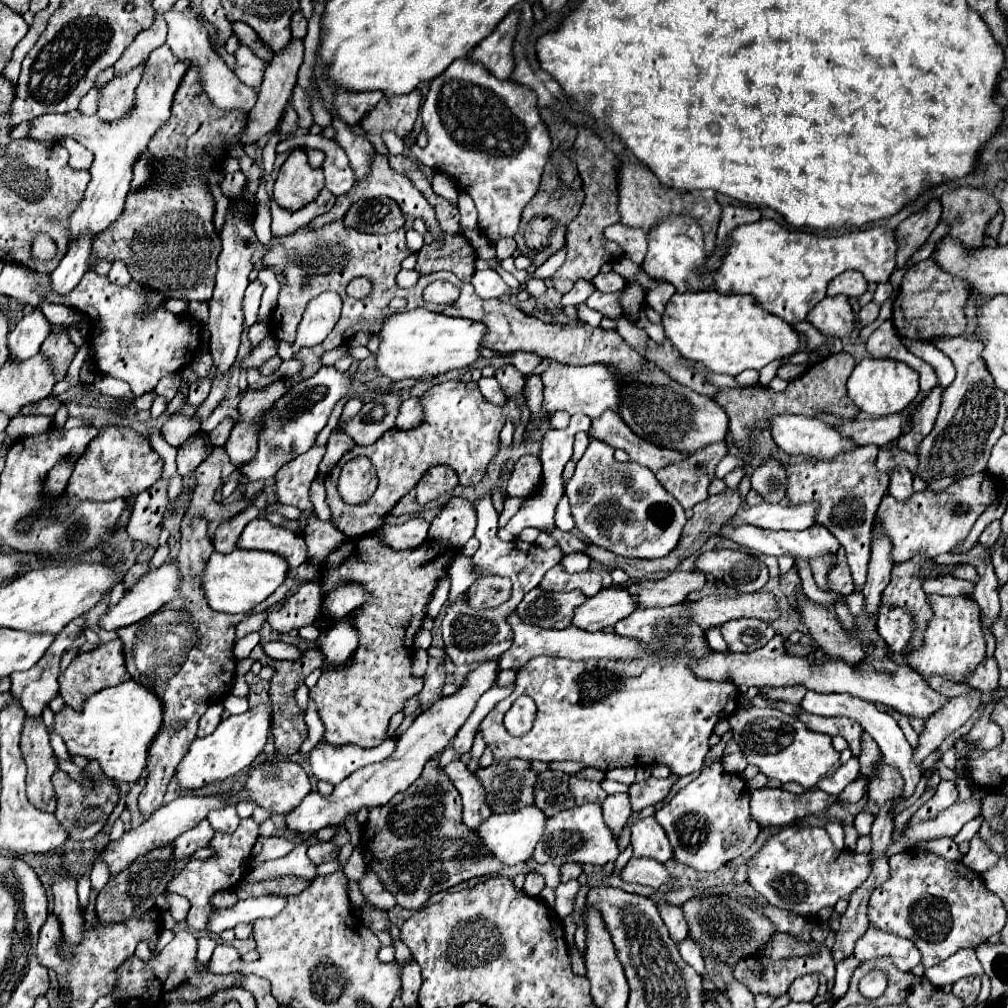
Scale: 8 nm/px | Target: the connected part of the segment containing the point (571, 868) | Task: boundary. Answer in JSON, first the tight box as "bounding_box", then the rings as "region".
{"bounding_box":[561,863,581,881],"region":[[[565,863],[561,867],[561,881],[569,881],[569,879],[577,879],[581,875],[581,865],[579,863]]]}

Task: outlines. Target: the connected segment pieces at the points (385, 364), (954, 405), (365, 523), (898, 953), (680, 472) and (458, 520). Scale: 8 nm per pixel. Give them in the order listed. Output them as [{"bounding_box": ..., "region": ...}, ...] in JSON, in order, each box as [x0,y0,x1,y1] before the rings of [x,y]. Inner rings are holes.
[{"bounding_box":[375,309,487,381],"region":[[[429,309],[395,313],[385,321],[383,331],[379,333],[383,341],[377,351],[375,369],[379,369],[391,381],[421,379],[425,375],[441,375],[453,369],[465,371],[481,357],[485,333],[487,329],[479,321],[447,317]]]},{"bounding_box":[917,333,1007,491],"region":[[[977,333],[961,335],[957,339],[943,337],[943,339],[937,339],[933,343],[935,343],[935,347],[939,347],[955,363],[957,379],[953,381],[951,387],[945,389],[943,405],[941,405],[937,423],[935,423],[933,431],[919,445],[919,453],[917,453],[919,455],[919,469],[917,469],[917,475],[929,483],[931,491],[941,491],[959,477],[965,477],[969,473],[987,471],[987,461],[989,461],[991,449],[997,443],[997,439],[1003,435],[1003,423],[1007,419],[1007,405],[1005,405],[1005,393],[1001,393],[1001,389],[997,389],[993,377],[989,377],[989,371],[985,369],[985,361],[981,361],[983,341],[977,339]]]},{"bounding_box":[325,381,521,537],"region":[[[447,381],[441,385],[433,385],[423,395],[423,407],[425,421],[417,429],[391,429],[373,445],[355,447],[351,453],[345,453],[341,461],[333,467],[333,471],[325,477],[327,505],[333,517],[331,521],[347,537],[361,537],[381,527],[383,517],[393,509],[393,505],[415,487],[415,483],[427,469],[435,465],[447,465],[455,469],[461,487],[475,487],[483,479],[489,461],[499,449],[499,433],[507,419],[511,419],[515,427],[521,423],[521,407],[515,399],[507,399],[503,405],[493,405],[487,399],[483,399],[475,381]],[[357,455],[365,455],[375,465],[379,485],[373,497],[365,501],[365,505],[345,505],[337,491],[337,481],[343,465]]]},{"bounding_box":[853,923,921,971],"region":[[[869,923],[863,937],[857,939],[853,955],[859,961],[889,955],[889,957],[893,957],[893,963],[901,971],[911,971],[917,963],[921,963],[921,955],[917,951],[917,947],[913,945],[913,941],[897,937],[893,933],[885,933],[881,929],[875,929],[873,923]]]},{"bounding_box":[657,443,725,509],"region":[[[725,443],[707,445],[691,453],[685,461],[657,471],[657,479],[685,509],[693,509],[709,497],[709,481],[715,475],[715,465],[725,453]]]},{"bounding_box":[429,497,477,549],"region":[[[452,497],[443,511],[433,519],[429,529],[431,541],[449,543],[453,549],[461,549],[475,533],[477,517],[473,515],[471,501],[462,497]]]}]

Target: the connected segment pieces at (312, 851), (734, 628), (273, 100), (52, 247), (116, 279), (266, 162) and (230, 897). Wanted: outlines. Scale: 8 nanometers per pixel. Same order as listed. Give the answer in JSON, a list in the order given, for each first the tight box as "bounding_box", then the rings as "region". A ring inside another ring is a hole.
[{"bounding_box":[307,841,333,865],"region":[[[319,841],[319,843],[313,843],[309,849],[307,849],[307,855],[309,859],[319,865],[319,863],[325,863],[325,861],[331,861],[331,853],[333,853],[333,845],[329,841]]]},{"bounding_box":[721,617,775,653],"region":[[[745,617],[721,625],[721,633],[733,653],[749,653],[765,645],[775,635],[775,629],[765,621]]]},{"bounding_box":[243,39,303,145],"region":[[[291,39],[289,45],[277,53],[273,57],[273,61],[269,63],[267,71],[265,71],[265,79],[259,87],[259,95],[257,95],[257,105],[249,111],[249,121],[247,121],[247,127],[245,127],[245,135],[243,135],[243,145],[251,145],[251,143],[257,143],[263,135],[271,133],[277,129],[277,123],[283,115],[283,109],[287,105],[287,101],[291,99],[291,91],[297,83],[297,73],[299,73],[299,67],[303,63],[303,41],[301,39]]]},{"bounding_box":[32,232,57,261],"region":[[[38,232],[33,240],[32,255],[37,261],[53,259],[57,251],[56,244],[45,233]]]},{"bounding_box":[107,261,131,285],"region":[[[113,261],[113,267],[111,267],[107,277],[115,285],[129,285],[131,283],[131,275],[129,275],[129,271],[127,271],[123,261]]]},{"bounding_box":[263,135,279,175],"region":[[[279,135],[271,137],[271,141],[267,143],[267,147],[265,147],[265,151],[263,151],[263,171],[265,171],[267,175],[271,175],[271,171],[273,171],[273,163],[275,163],[275,147],[277,147],[277,143],[279,143]]]},{"bounding_box":[211,890,238,908],"region":[[[225,890],[216,893],[212,899],[211,904],[215,908],[229,908],[238,901],[238,896],[232,890]]]}]

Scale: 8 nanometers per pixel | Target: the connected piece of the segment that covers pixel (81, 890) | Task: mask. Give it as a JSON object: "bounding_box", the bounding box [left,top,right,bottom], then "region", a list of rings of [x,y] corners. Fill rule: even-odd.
{"bounding_box":[77,875,91,909],"region":[[[83,875],[83,877],[79,879],[79,883],[77,883],[77,893],[79,893],[79,905],[81,905],[81,909],[85,909],[87,903],[89,903],[89,893],[91,893],[91,889],[89,889],[89,877],[87,877],[87,875]]]}

